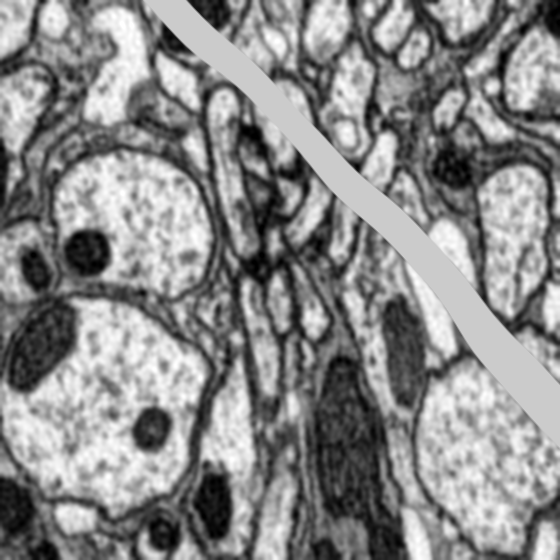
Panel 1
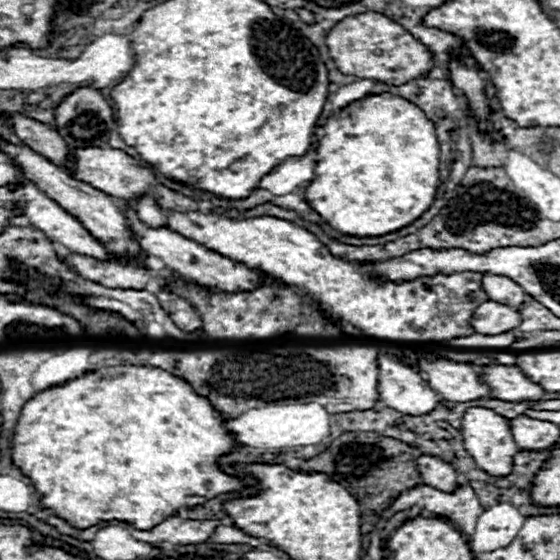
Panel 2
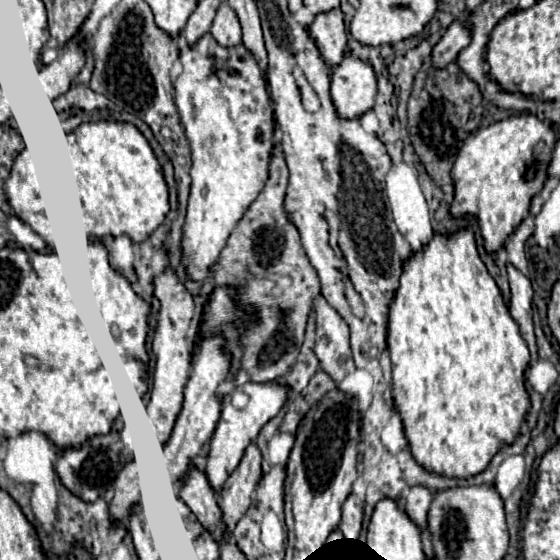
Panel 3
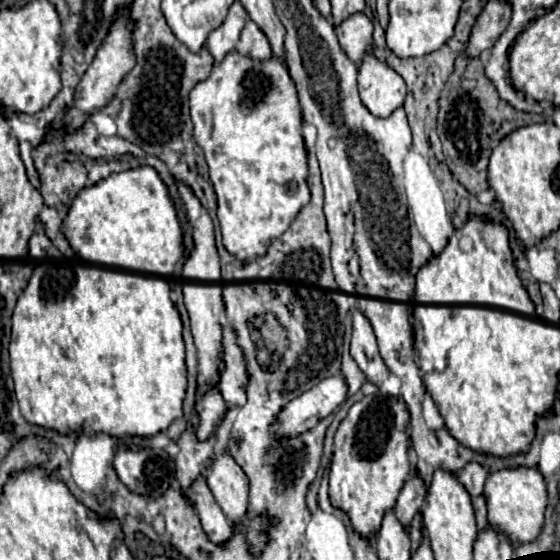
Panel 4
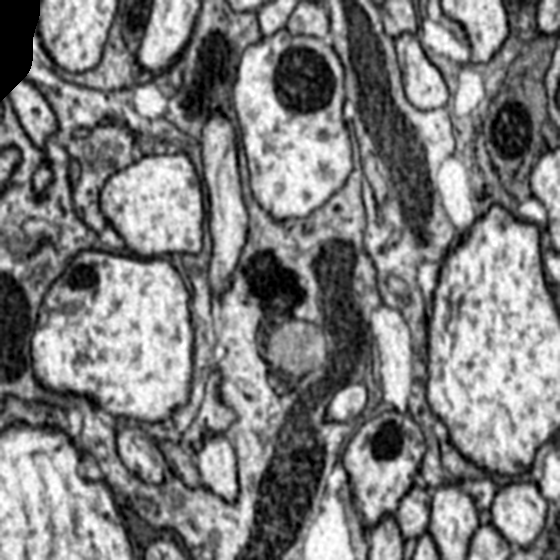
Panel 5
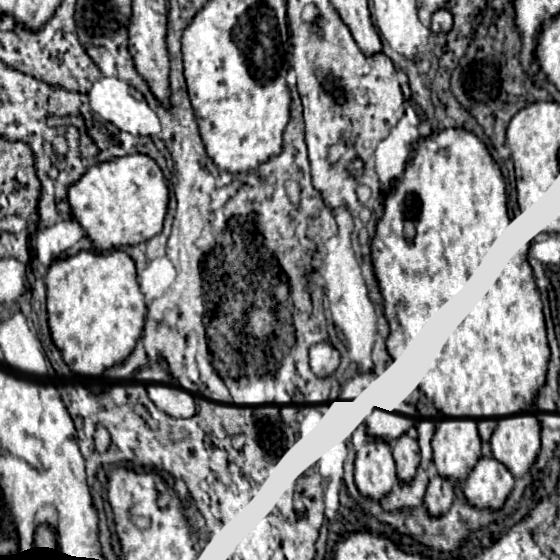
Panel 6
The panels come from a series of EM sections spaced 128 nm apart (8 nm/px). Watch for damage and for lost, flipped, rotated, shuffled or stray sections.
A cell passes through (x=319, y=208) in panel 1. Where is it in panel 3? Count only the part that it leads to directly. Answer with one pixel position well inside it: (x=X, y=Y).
(x=328, y=30)

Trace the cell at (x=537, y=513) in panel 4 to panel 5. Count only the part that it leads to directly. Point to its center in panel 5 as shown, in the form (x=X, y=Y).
(x=519, y=511)

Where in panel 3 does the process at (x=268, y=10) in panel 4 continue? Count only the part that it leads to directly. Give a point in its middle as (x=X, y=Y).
(x=242, y=1)

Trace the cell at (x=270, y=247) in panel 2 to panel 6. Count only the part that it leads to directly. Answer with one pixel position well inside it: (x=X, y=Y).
(x=237, y=52)

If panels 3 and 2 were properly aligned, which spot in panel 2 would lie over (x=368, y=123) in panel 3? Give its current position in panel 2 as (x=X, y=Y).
(x=389, y=404)

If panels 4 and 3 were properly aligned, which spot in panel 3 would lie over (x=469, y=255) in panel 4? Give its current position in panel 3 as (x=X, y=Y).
(x=440, y=234)

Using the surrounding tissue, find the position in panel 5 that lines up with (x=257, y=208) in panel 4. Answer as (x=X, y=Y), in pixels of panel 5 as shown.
(x=293, y=197)

